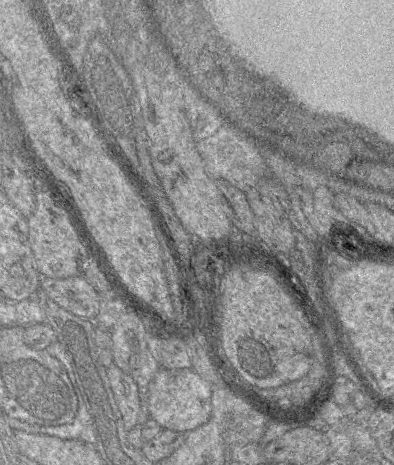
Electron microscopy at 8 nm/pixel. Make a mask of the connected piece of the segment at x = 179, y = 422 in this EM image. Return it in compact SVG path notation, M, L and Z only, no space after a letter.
M160 368L149 384L149 417L163 429L189 433L206 423L212 410L212 392L214 386L201 378L192 368Z

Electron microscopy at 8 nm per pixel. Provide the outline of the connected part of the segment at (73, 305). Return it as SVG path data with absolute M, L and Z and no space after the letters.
M83 276L65 279L41 278L40 288L68 312L95 321L99 312L99 294Z

